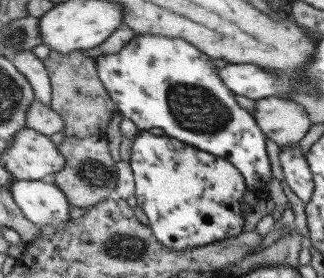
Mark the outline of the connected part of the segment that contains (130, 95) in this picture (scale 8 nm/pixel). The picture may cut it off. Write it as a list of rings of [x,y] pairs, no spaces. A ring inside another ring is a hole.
[[[135,35],[121,51],[96,58],[96,67],[101,82],[123,117],[132,120],[139,132],[150,128],[162,128],[165,134],[213,156],[223,157],[233,163],[244,176],[246,188],[256,193],[269,194],[271,163],[265,149],[265,135],[254,116],[241,108],[234,92],[219,78],[213,58],[199,52],[185,40],[165,36]]]

